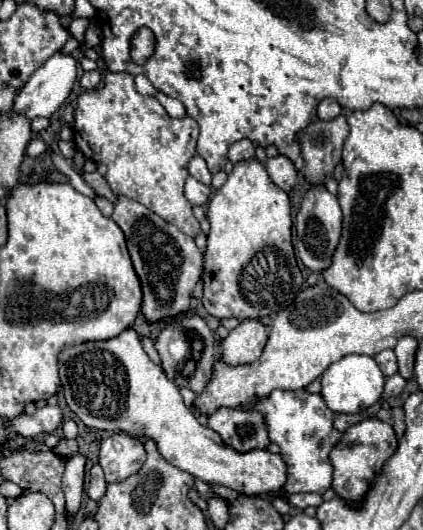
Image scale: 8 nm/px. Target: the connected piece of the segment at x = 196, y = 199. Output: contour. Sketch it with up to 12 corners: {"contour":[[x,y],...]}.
{"contour":[[194,177],[186,179],[186,199],[206,205],[212,191]]}

